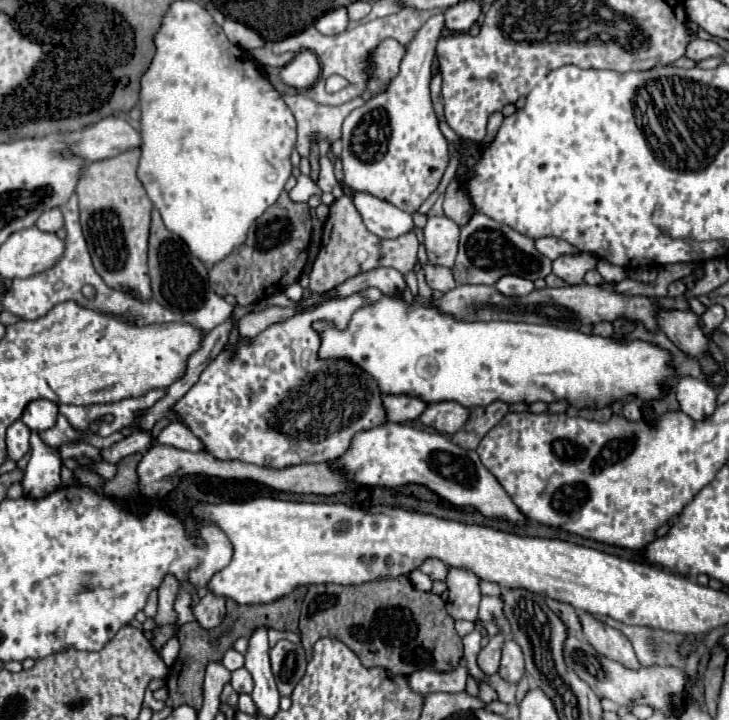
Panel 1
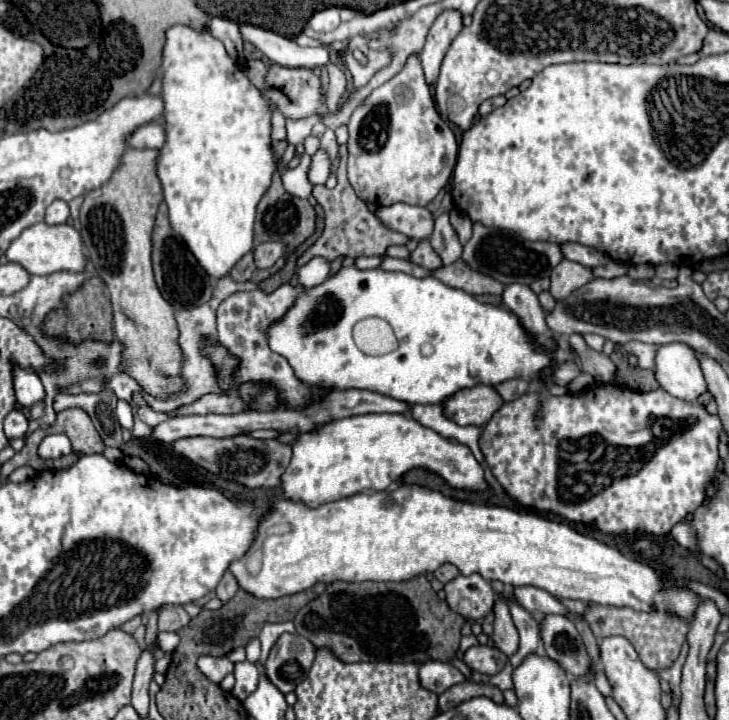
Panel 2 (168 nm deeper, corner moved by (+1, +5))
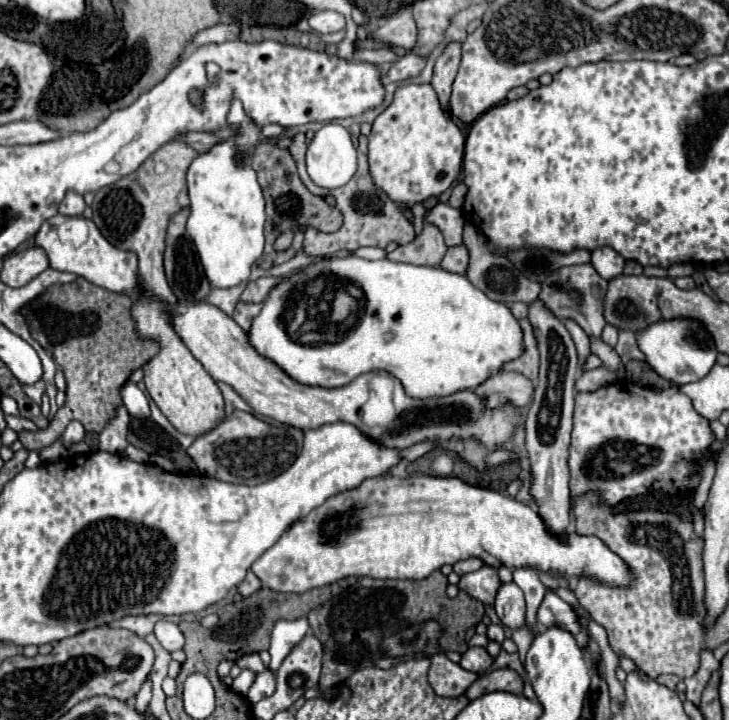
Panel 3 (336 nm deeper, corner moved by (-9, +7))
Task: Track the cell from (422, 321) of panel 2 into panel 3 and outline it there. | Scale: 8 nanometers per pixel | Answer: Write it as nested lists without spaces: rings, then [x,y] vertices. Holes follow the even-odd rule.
[[[348,255],[348,257],[328,257],[328,259],[320,259],[318,263],[312,263],[304,269],[300,269],[298,273],[286,277],[278,287],[274,287],[270,291],[270,295],[264,299],[262,303],[262,311],[260,315],[254,319],[254,325],[248,333],[248,339],[252,343],[252,347],[262,353],[264,357],[272,359],[276,365],[280,365],[290,377],[294,377],[298,383],[304,383],[304,385],[318,385],[318,387],[328,387],[328,389],[336,389],[336,387],[344,387],[348,385],[350,381],[354,381],[358,375],[362,373],[370,373],[370,371],[386,371],[390,373],[392,377],[396,377],[406,395],[408,397],[416,397],[416,399],[426,399],[426,397],[446,397],[446,395],[452,395],[452,393],[458,393],[458,391],[466,391],[466,389],[476,389],[478,385],[482,385],[492,373],[498,373],[502,369],[504,363],[508,361],[514,361],[518,357],[524,355],[524,333],[522,333],[522,327],[518,323],[518,319],[512,315],[512,311],[504,305],[504,303],[498,303],[498,301],[492,301],[490,297],[486,297],[480,289],[476,289],[464,275],[458,275],[458,273],[450,273],[450,271],[444,271],[444,269],[438,269],[438,267],[418,267],[418,265],[408,265],[408,263],[394,263],[394,261],[388,261],[388,259],[382,259],[382,261],[368,261],[368,259],[362,259],[362,257],[354,257],[354,255]],[[340,293],[346,293],[346,309],[344,313],[334,313],[336,311],[336,299]],[[292,309],[292,317],[286,319],[286,313],[290,313]],[[386,331],[392,331],[394,333],[394,339],[392,341],[384,341],[382,335]]]

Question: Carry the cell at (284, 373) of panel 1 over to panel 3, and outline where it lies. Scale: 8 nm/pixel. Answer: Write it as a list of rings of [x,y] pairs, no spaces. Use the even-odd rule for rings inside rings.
[[[238,301],[232,319],[234,319],[244,331],[250,331],[252,319],[260,313],[260,309],[262,309],[260,303],[244,303],[244,301]]]

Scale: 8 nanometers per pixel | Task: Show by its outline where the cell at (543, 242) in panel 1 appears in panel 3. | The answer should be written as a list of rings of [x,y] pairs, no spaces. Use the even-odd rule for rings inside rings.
[[[598,247],[598,249],[594,249],[590,263],[608,281],[618,277],[622,273],[622,267],[624,267],[624,259],[614,249],[610,249],[610,247]]]

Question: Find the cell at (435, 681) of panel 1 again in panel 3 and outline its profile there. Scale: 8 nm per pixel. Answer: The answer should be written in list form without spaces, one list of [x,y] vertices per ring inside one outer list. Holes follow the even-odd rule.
[[[444,653],[430,655],[430,671],[428,681],[435,693],[442,697],[458,697],[462,695],[470,683],[478,679],[476,673],[462,669],[458,663],[452,663]]]

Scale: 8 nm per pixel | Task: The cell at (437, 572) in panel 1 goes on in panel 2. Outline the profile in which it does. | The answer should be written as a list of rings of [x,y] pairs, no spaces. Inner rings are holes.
[[[442,565],[442,567],[438,567],[436,571],[434,571],[434,577],[438,579],[438,581],[442,581],[442,583],[448,583],[448,581],[452,581],[454,577],[458,577],[460,575],[460,571],[454,567],[454,565]]]

